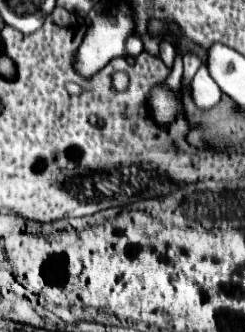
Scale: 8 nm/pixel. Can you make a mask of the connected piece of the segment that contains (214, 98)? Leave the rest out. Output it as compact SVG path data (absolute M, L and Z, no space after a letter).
M202 66L202 68L200 68L200 74L196 74L196 78L192 78L190 90L192 90L192 100L194 100L194 104L196 104L200 110L210 110L210 108L214 108L214 106L220 102L220 98L222 98L222 90L220 90L218 84L210 78L206 66Z

